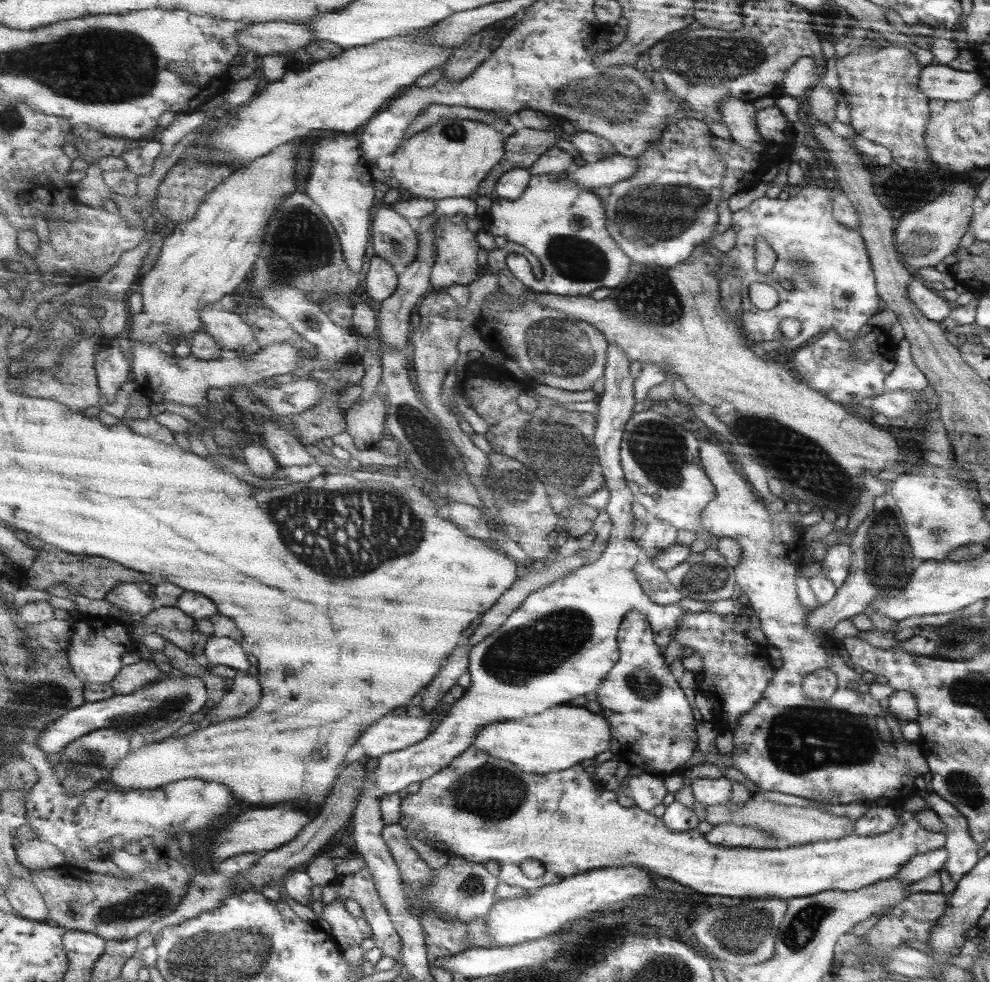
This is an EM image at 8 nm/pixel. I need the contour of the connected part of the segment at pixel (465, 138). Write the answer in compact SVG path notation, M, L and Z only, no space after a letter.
M442 118L397 148L389 172L412 196L436 201L473 198L485 177L504 158L506 139L497 126L471 119Z

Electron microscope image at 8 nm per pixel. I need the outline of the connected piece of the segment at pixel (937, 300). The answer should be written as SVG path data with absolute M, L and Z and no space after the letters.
M916 277L907 284L907 298L927 320L938 323L943 320L952 307L941 295L933 291Z

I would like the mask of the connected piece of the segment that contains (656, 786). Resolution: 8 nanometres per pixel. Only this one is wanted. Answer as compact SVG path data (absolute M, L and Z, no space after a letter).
M646 773L629 778L626 793L634 800L635 805L645 812L651 812L665 800L668 792L663 775Z

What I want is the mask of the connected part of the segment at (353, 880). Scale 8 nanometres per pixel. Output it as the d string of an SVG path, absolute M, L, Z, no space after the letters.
M365 866L363 869L345 876L338 876L335 882L327 885L322 890L322 901L328 905L335 903L335 900L346 898L349 902L358 903L364 913L364 917L371 925L373 936L372 940L375 946L383 953L391 955L394 959L400 959L403 951L403 937L400 935L399 927L395 920L389 914L387 905L384 904L383 897L377 888L375 877L372 875L370 868Z

